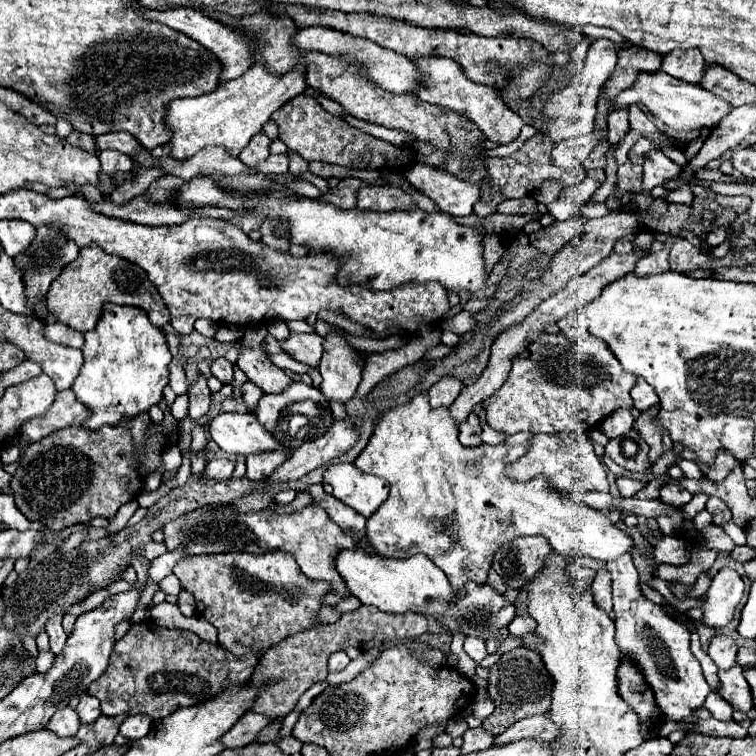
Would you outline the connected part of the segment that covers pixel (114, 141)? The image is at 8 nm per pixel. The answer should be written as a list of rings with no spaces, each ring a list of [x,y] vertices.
[[[105,133],[105,135],[97,135],[95,137],[95,145],[99,151],[103,149],[117,149],[121,153],[133,155],[135,149],[139,147],[137,141],[133,141],[133,137],[129,137],[129,133]]]

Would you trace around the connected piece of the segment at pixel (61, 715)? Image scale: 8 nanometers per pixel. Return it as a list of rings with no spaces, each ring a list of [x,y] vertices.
[[[63,707],[63,709],[57,709],[55,715],[49,719],[49,723],[45,725],[47,731],[55,733],[57,737],[71,737],[77,733],[79,729],[79,721],[77,721],[77,713],[71,709],[71,707]]]

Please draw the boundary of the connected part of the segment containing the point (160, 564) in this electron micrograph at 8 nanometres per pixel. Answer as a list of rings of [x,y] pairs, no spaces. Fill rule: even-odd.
[[[175,549],[173,553],[167,551],[165,555],[153,559],[153,561],[151,561],[151,569],[149,569],[149,579],[147,579],[147,581],[159,583],[163,577],[167,577],[167,575],[173,571],[173,565],[175,565],[177,561],[181,561],[181,559],[183,559],[181,549]]]

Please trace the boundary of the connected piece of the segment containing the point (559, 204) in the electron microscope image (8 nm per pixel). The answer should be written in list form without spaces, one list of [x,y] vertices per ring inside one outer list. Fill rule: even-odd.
[[[587,175],[579,185],[575,185],[575,187],[565,187],[565,189],[561,191],[559,201],[551,203],[547,209],[549,209],[551,215],[553,215],[553,211],[555,211],[553,217],[555,217],[557,221],[567,221],[567,219],[571,219],[571,217],[577,215],[579,207],[585,205],[599,187],[601,187],[601,181],[597,181],[597,179],[593,179],[593,177]]]

